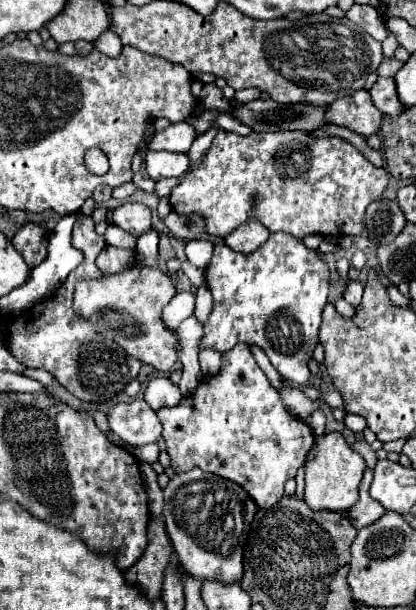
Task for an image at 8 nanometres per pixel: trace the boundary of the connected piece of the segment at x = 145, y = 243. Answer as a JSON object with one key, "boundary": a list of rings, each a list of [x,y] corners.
{"boundary":[[[150,229],[146,235],[138,239],[136,253],[144,259],[146,267],[152,267],[152,269],[158,267],[158,233],[154,229]]]}

